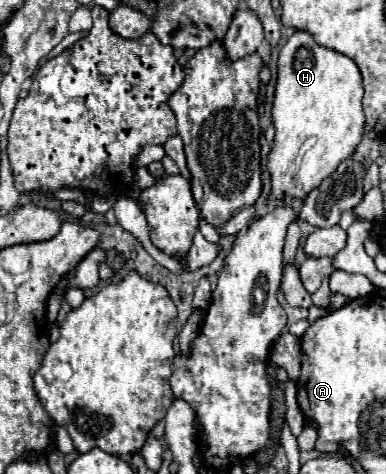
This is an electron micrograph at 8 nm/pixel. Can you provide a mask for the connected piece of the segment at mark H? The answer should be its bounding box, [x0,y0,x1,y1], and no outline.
[268,31,364,201]

